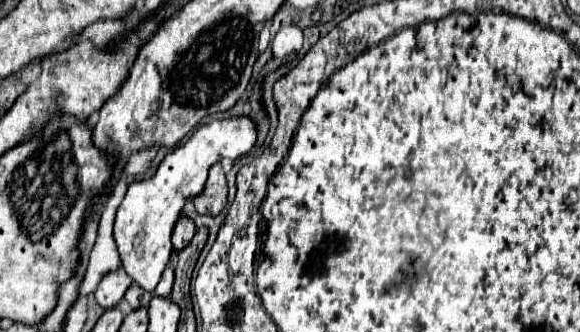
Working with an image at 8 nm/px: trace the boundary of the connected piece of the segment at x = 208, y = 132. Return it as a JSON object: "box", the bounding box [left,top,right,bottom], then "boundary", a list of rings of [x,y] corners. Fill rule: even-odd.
{"box":[113,116,257,290],"boundary":[[[229,116],[223,120],[213,120],[211,124],[199,126],[191,138],[169,152],[157,166],[151,178],[135,180],[129,184],[129,190],[123,202],[117,208],[113,236],[121,256],[125,272],[145,290],[153,290],[161,278],[163,268],[171,256],[171,230],[185,208],[185,202],[195,198],[207,180],[209,168],[223,158],[239,158],[255,146],[257,140],[257,122],[249,116]]]}

